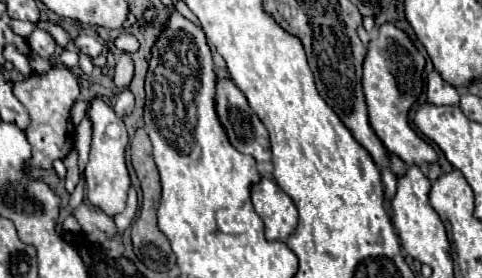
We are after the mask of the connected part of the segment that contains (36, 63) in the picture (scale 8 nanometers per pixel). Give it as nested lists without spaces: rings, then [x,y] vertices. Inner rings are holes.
[[[32,50],[28,59],[32,70],[37,73],[46,73],[51,68],[51,65],[48,61],[44,61],[42,57],[34,53]]]

